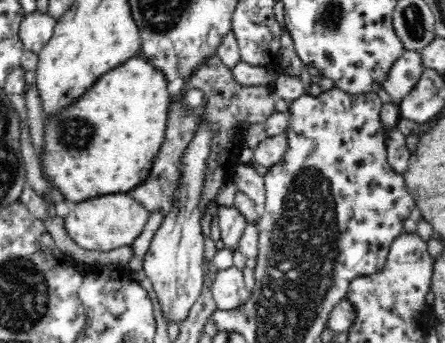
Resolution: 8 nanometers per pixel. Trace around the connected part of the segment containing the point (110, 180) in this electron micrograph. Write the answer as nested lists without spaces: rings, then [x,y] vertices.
[[[135,56],[102,75],[94,87],[90,87],[90,95],[86,95],[82,103],[74,103],[78,107],[70,107],[70,111],[64,109],[58,119],[44,123],[46,153],[41,167],[64,193],[66,200],[78,203],[110,192],[129,192],[150,177],[152,165],[166,139],[166,129],[169,129],[168,107],[173,96],[168,91],[168,83],[160,68],[145,57]]]

